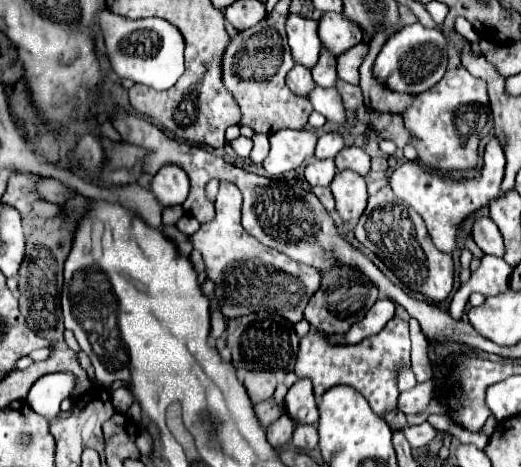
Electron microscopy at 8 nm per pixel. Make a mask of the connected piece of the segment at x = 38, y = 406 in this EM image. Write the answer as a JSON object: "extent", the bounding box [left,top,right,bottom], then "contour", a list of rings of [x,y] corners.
{"extent":[25,373,77,419],"contour":[[[51,373],[39,377],[29,389],[25,401],[35,413],[43,415],[45,419],[53,419],[59,413],[61,401],[70,397],[75,381],[77,377],[73,377],[73,373]]]}

